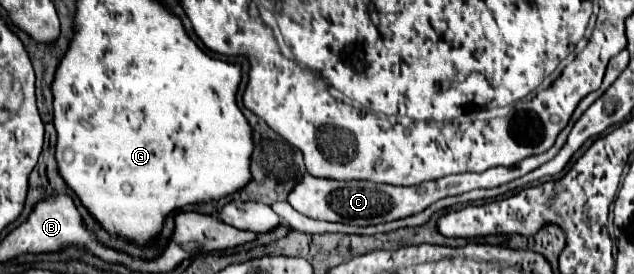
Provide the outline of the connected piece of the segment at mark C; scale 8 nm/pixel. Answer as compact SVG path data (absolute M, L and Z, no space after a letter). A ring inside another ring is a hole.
M487 170L483 174L447 176L447 178L439 178L433 182L421 182L419 186L409 186L409 188L361 182L361 180L339 182L339 180L315 178L311 174L305 174L303 182L299 182L299 186L295 186L295 190L289 194L287 202L301 214L307 214L309 218L315 218L315 220L343 222L343 224L355 224L355 226L373 226L373 224L393 222L399 218L419 214L441 198L471 192L477 188L491 188L491 170Z

